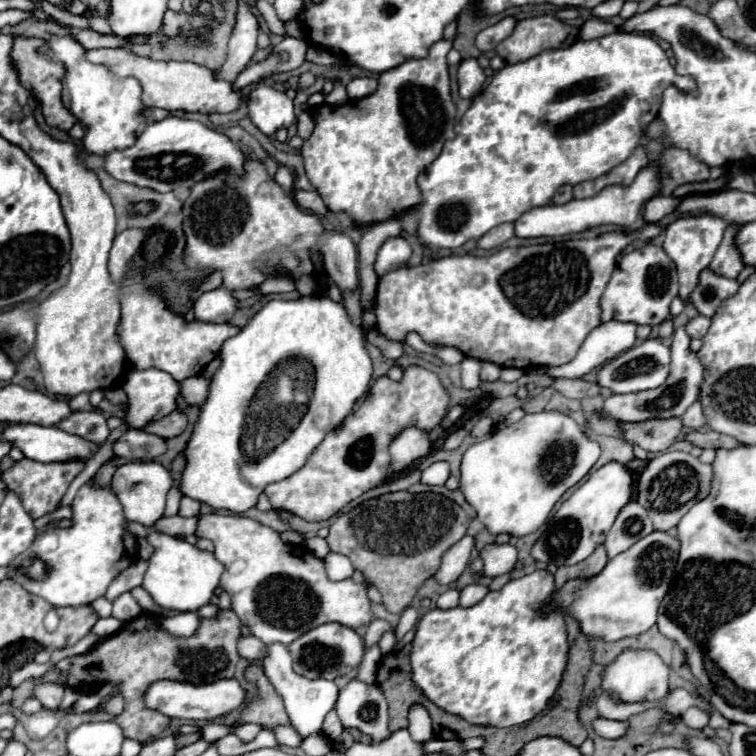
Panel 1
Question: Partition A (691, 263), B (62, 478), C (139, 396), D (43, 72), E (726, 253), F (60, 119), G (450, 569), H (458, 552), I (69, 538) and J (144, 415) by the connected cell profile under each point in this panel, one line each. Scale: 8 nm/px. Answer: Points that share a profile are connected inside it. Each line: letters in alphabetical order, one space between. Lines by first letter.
A
B
C J
D F
E
G H
I

